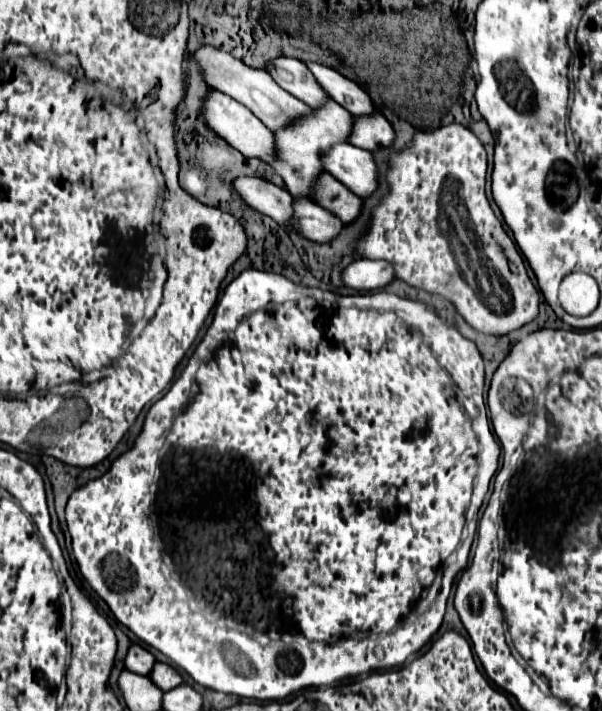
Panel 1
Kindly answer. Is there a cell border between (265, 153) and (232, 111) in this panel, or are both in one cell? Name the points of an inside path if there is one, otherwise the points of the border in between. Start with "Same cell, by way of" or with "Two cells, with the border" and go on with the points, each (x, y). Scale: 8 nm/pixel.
Same cell, by way of (249, 130)

